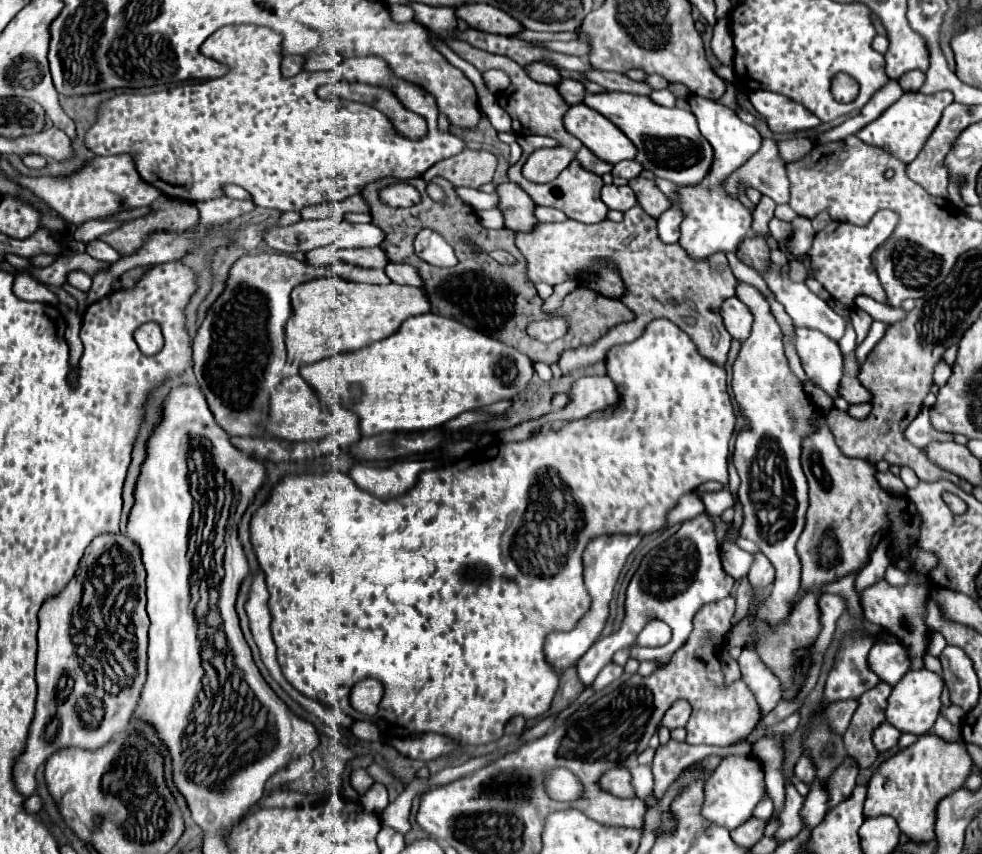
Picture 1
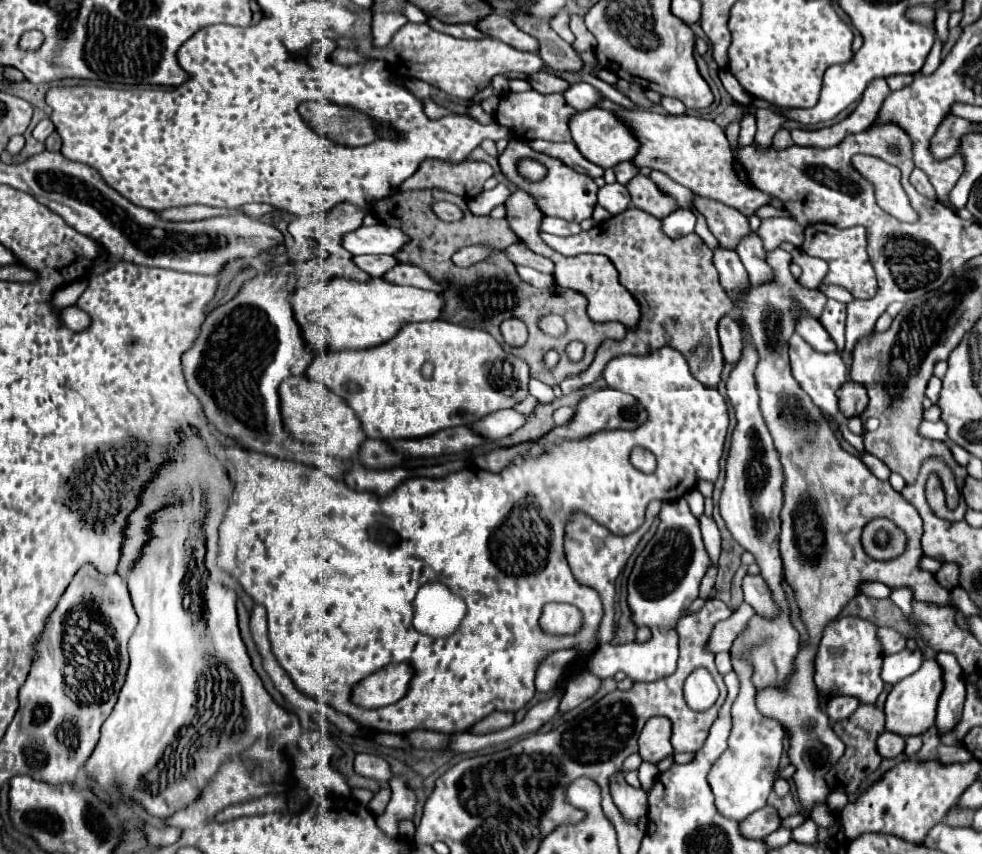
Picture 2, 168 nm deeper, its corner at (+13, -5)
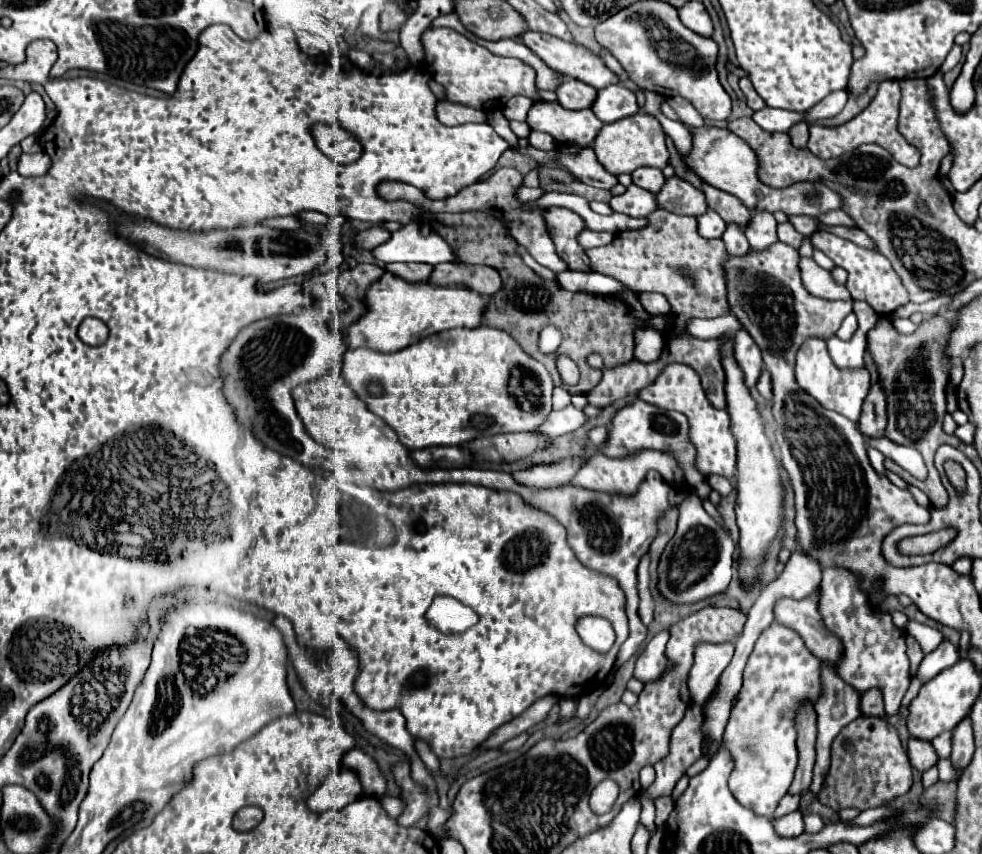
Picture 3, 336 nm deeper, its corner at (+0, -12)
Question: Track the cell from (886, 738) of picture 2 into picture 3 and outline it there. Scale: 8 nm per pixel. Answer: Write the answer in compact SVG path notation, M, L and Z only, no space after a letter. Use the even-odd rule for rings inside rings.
M910 738L910 742L908 742L908 758L910 758L912 768L916 768L920 772L936 766L936 762L940 760L934 746L930 742L918 740L918 738Z

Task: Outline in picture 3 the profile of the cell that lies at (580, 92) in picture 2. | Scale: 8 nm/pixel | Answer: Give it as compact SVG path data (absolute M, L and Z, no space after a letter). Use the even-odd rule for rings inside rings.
M620 84L602 88L592 106L592 112L606 124L634 116L638 110L640 108L636 108L636 94Z

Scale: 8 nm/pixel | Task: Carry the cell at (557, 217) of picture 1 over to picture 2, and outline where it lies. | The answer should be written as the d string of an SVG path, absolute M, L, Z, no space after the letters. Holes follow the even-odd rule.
M543 217L541 231L555 233L555 235L573 235L573 233L579 233L581 227L577 223L565 223L563 219L557 219L557 217Z

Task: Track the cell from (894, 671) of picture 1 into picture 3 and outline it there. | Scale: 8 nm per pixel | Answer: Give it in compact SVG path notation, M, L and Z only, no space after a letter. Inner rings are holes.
M948 640L942 642L942 646L938 646L938 650L924 656L924 660L920 664L920 670L918 670L920 682L928 682L930 678L940 674L942 670L954 666L958 660L960 660L960 646L956 646Z

